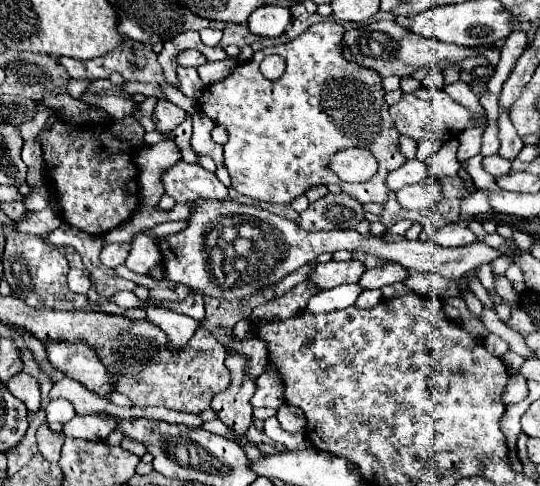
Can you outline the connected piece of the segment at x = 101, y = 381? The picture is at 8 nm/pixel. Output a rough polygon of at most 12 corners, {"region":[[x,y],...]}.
{"region":[[47,342],[49,362],[97,396],[113,378],[85,342]]}

